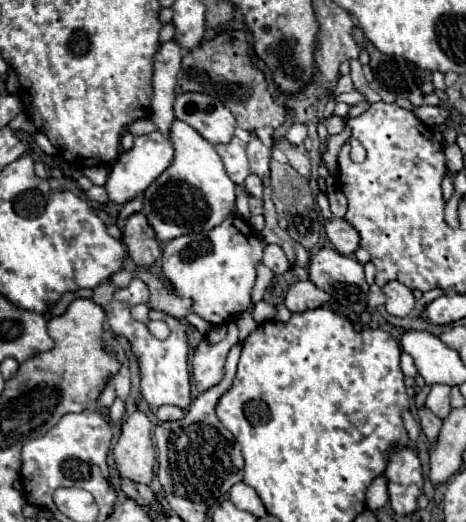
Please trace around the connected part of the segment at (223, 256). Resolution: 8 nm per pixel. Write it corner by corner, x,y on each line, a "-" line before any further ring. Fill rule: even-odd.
231,213
221,225
215,225
213,229
209,229
205,237
203,233
201,235
191,233
191,235
181,235
167,241
163,247
163,273
175,287
177,295
193,299
193,307
191,307
193,313
201,315
205,321
213,325
223,325
235,315
239,315
241,311
251,307
251,291
255,285
255,265
261,261
261,257
263,257
263,245
259,243
253,229
245,221
237,219
237,213

